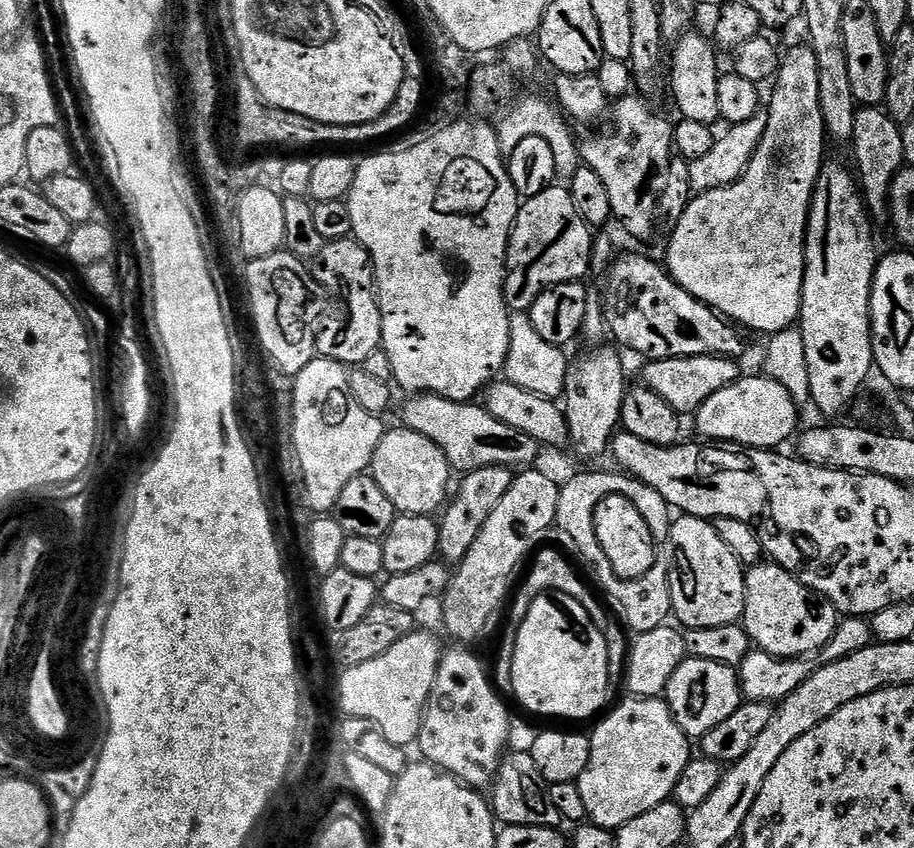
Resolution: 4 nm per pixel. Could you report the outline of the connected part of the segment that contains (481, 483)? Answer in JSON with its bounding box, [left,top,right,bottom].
[438,466,513,566]

